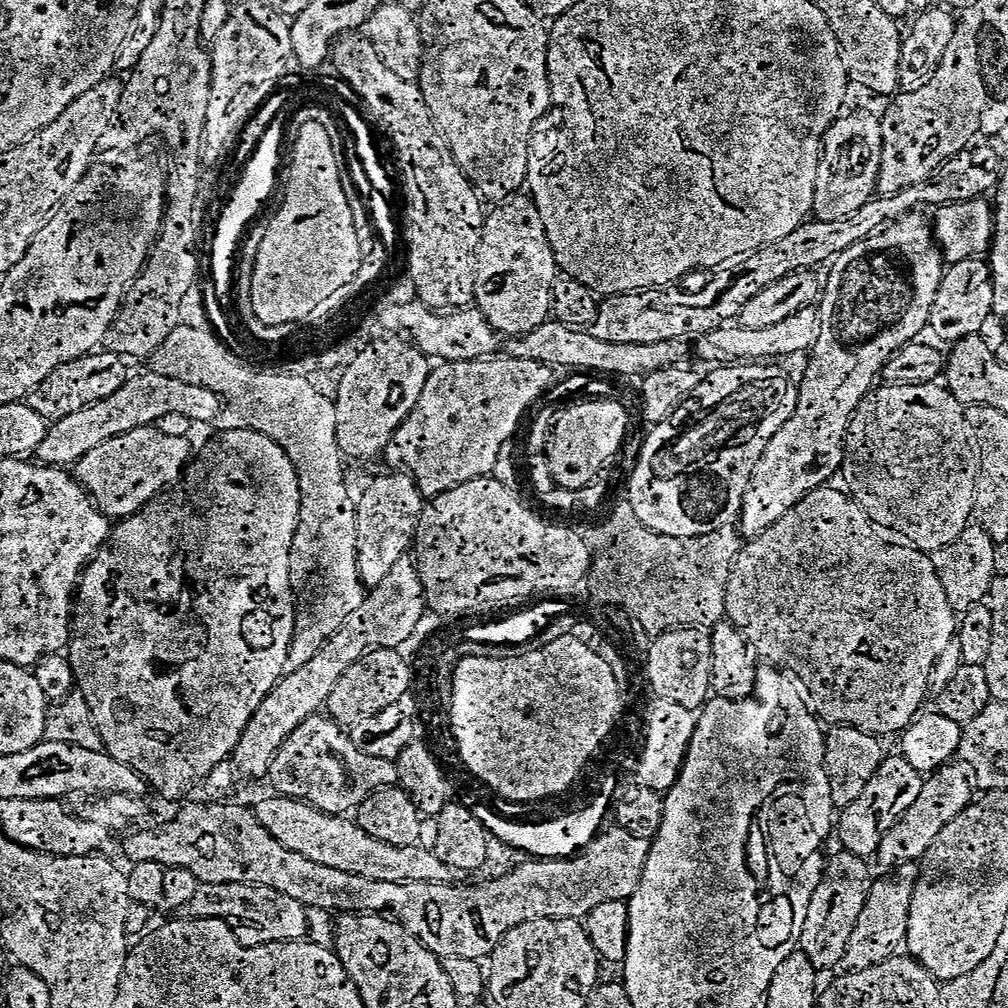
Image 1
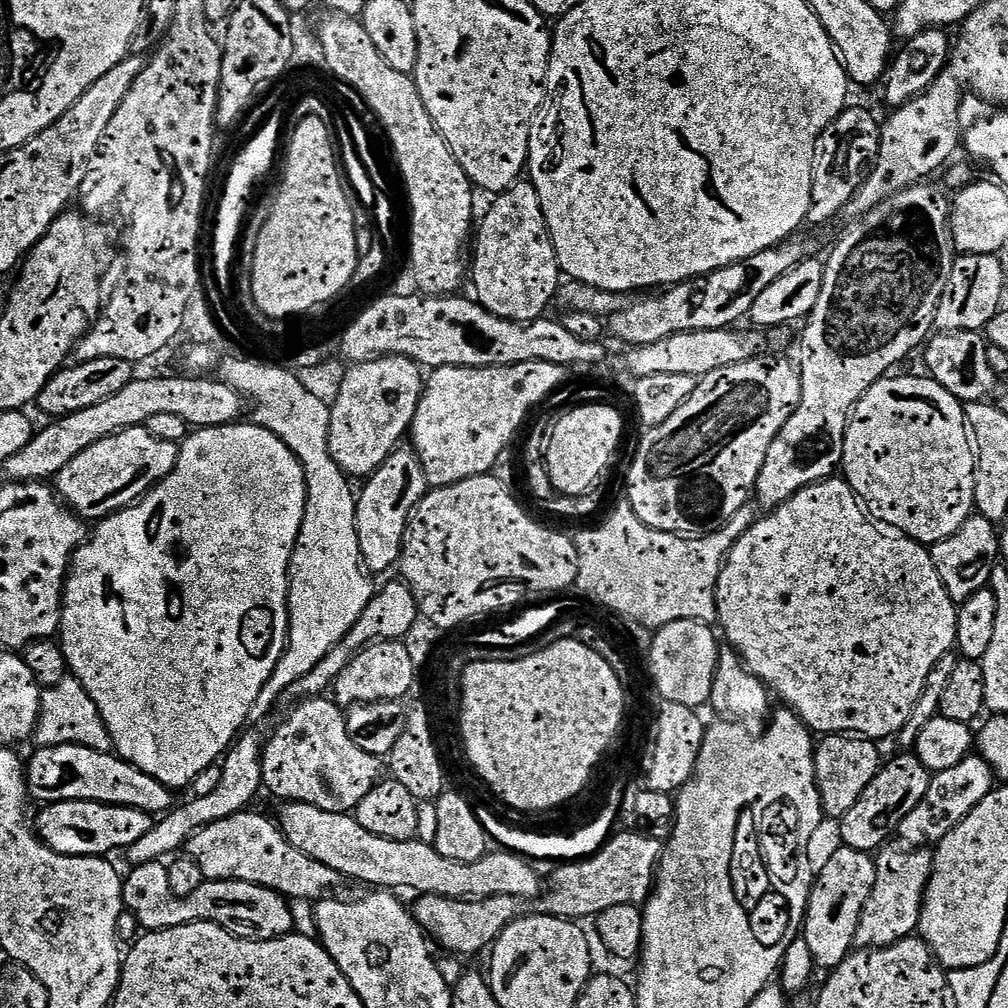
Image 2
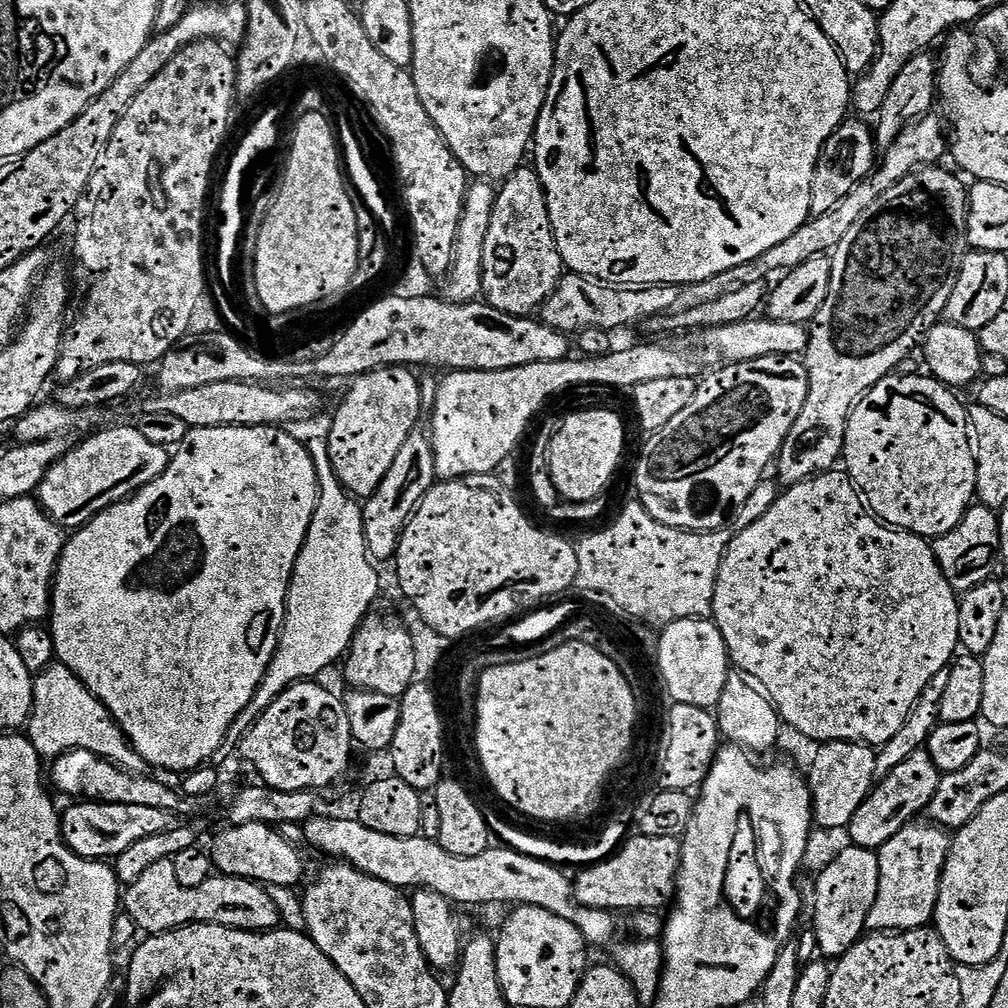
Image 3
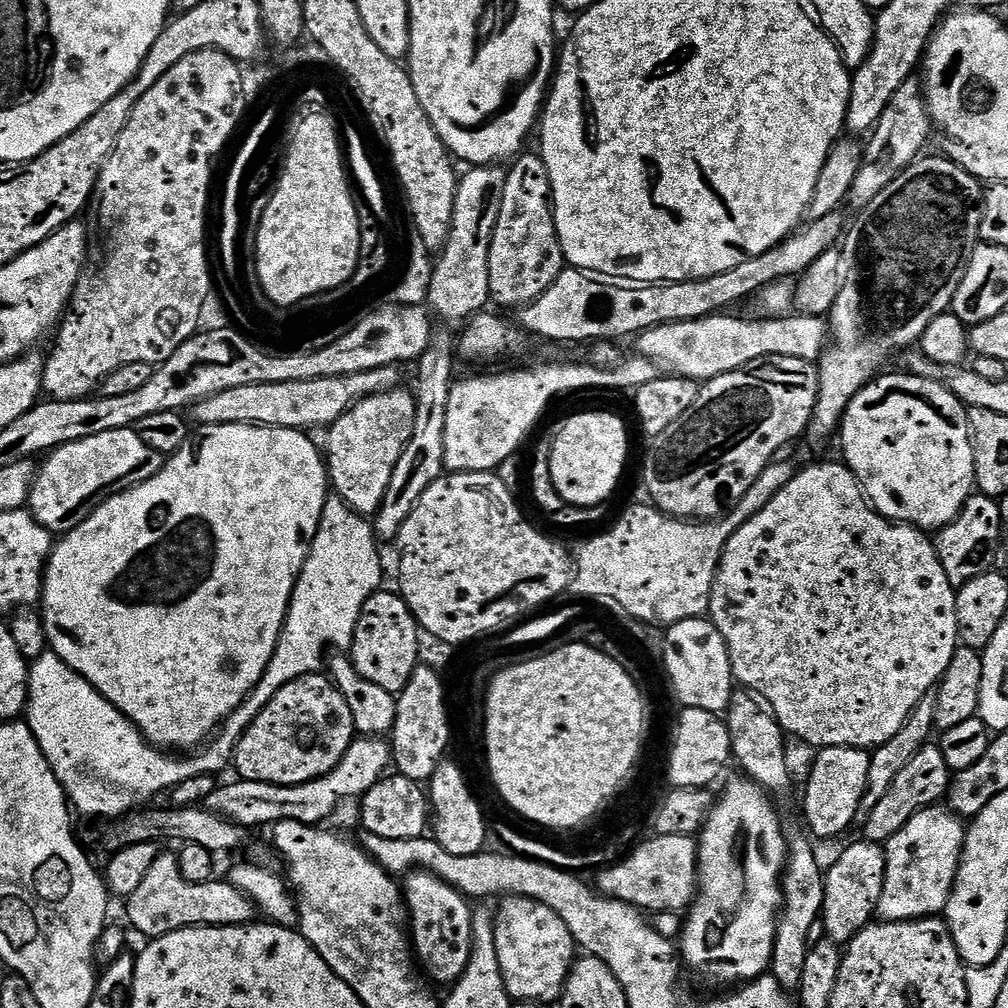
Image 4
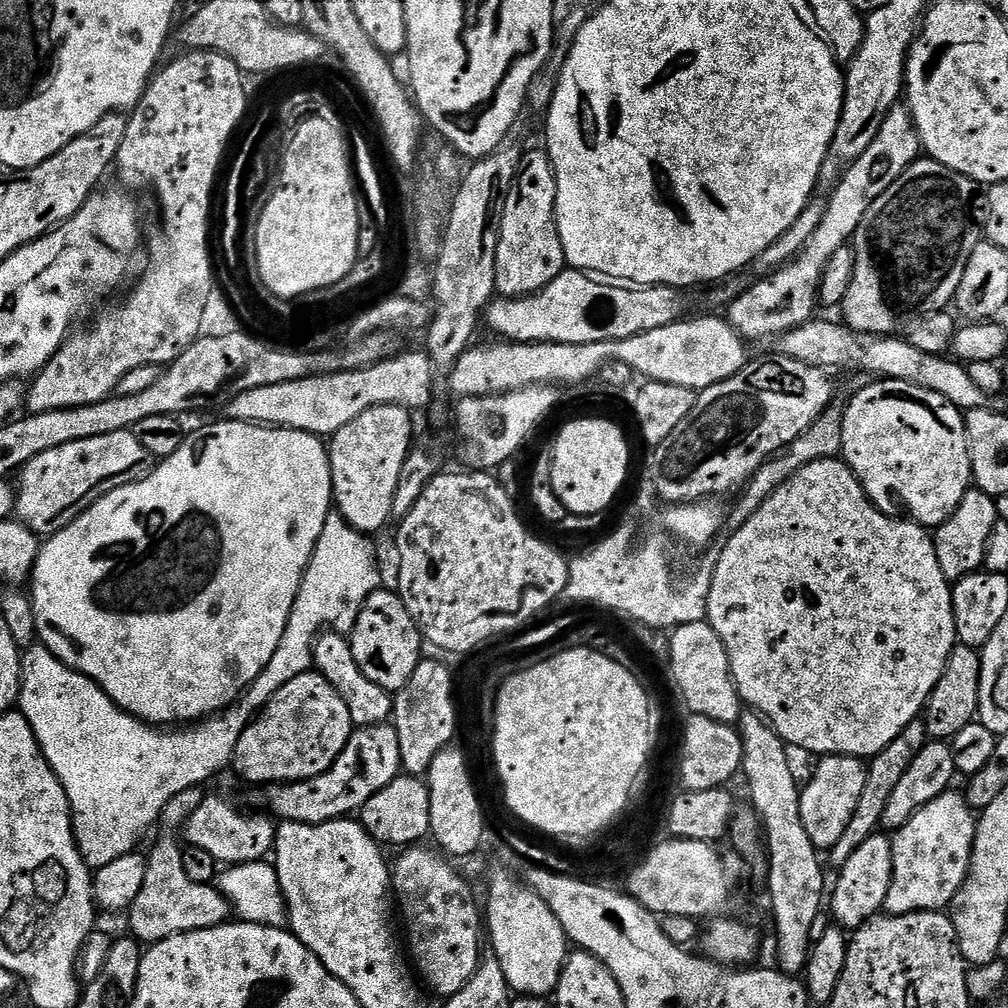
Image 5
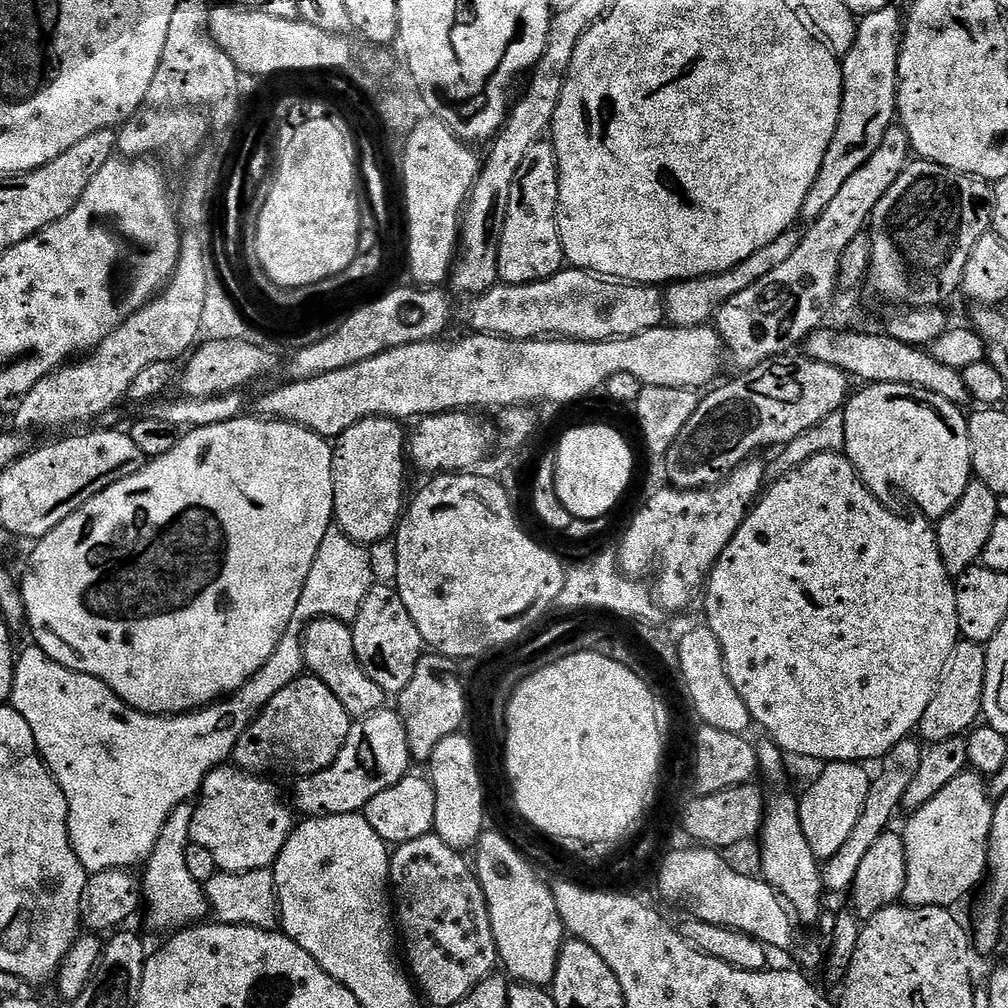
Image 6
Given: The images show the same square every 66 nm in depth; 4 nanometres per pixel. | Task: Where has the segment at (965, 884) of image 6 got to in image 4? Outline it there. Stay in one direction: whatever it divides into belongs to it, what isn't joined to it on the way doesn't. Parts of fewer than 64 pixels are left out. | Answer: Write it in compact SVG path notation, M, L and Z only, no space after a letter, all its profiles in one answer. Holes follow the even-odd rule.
M933 806L914 814L914 818L910 818L910 822L902 826L902 830L891 833L887 837L888 844L883 845L886 874L882 886L882 898L878 898L876 907L876 916L881 921L922 920L936 918L943 913L956 881L960 855L964 849L965 831L966 824L961 817L949 812L947 807Z

